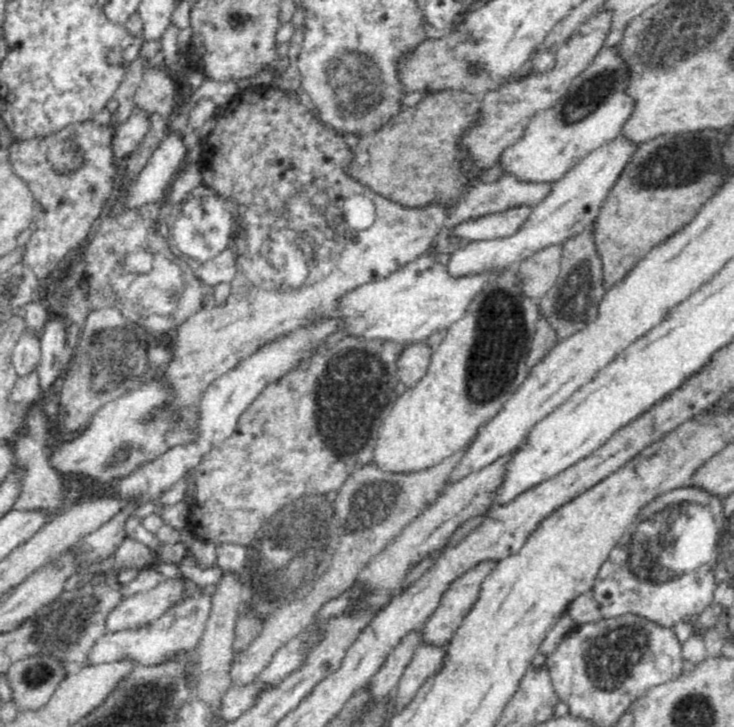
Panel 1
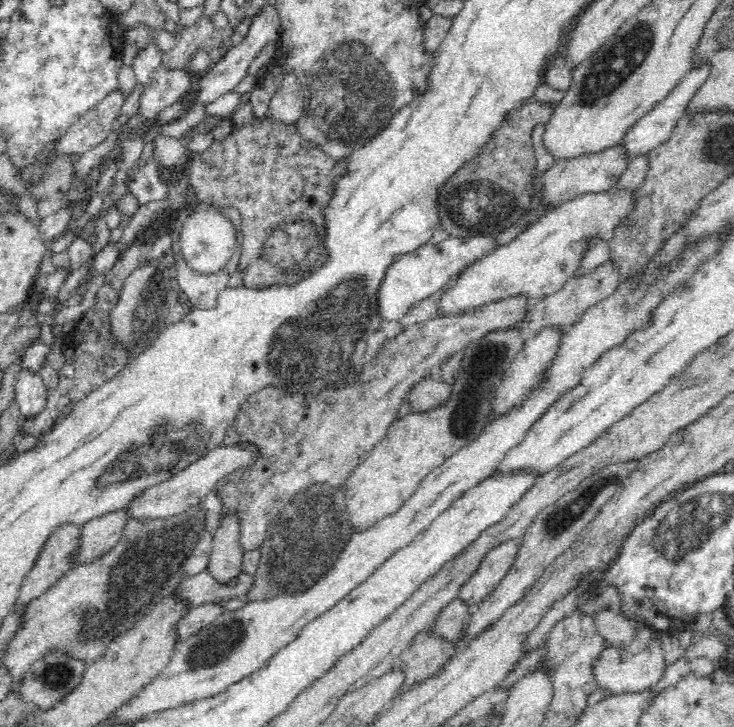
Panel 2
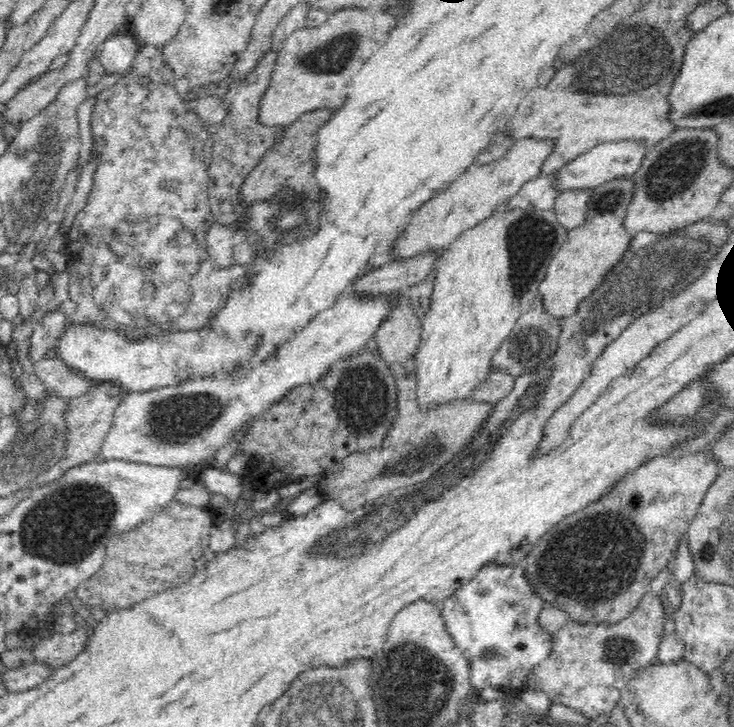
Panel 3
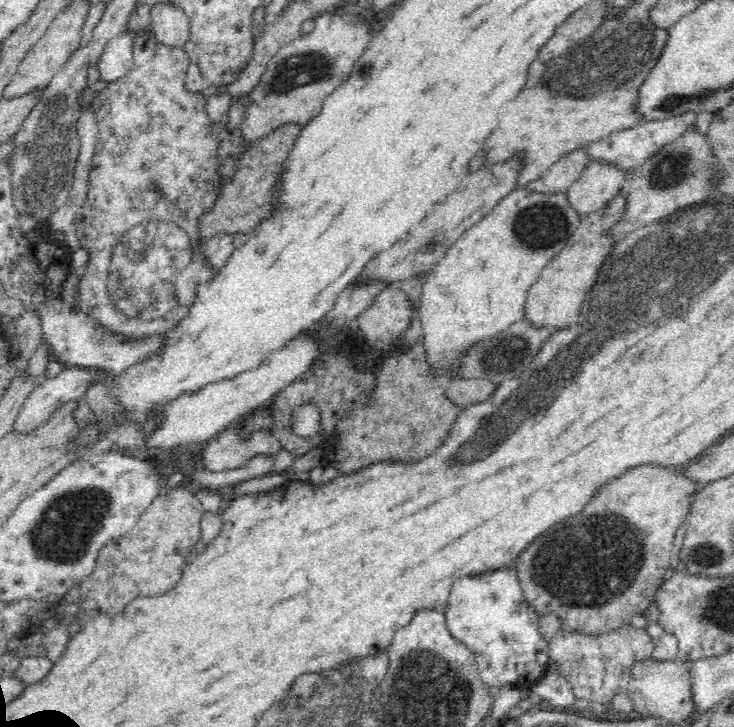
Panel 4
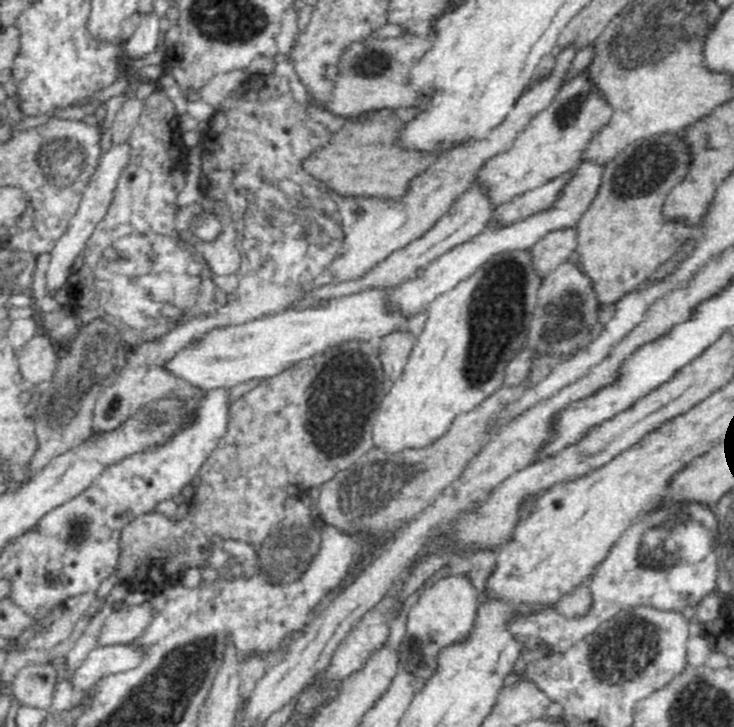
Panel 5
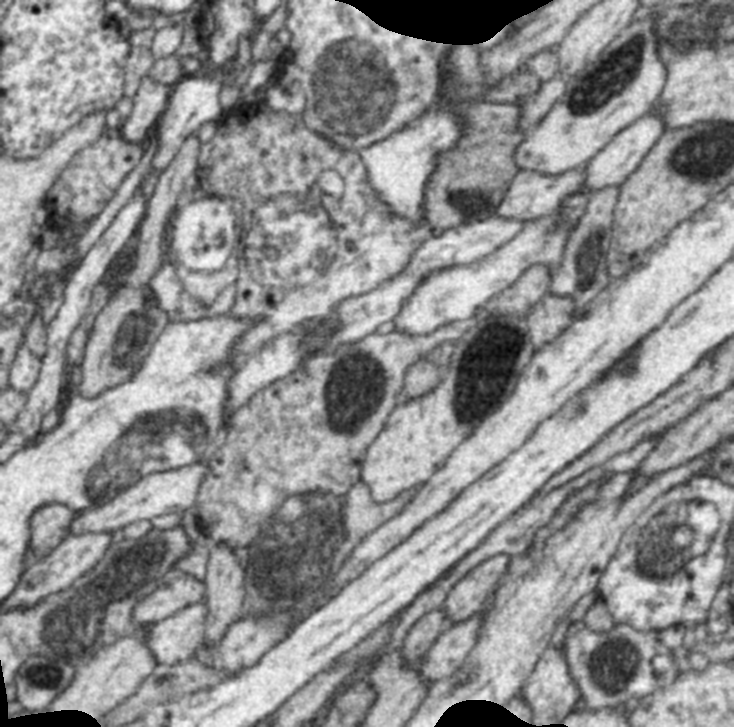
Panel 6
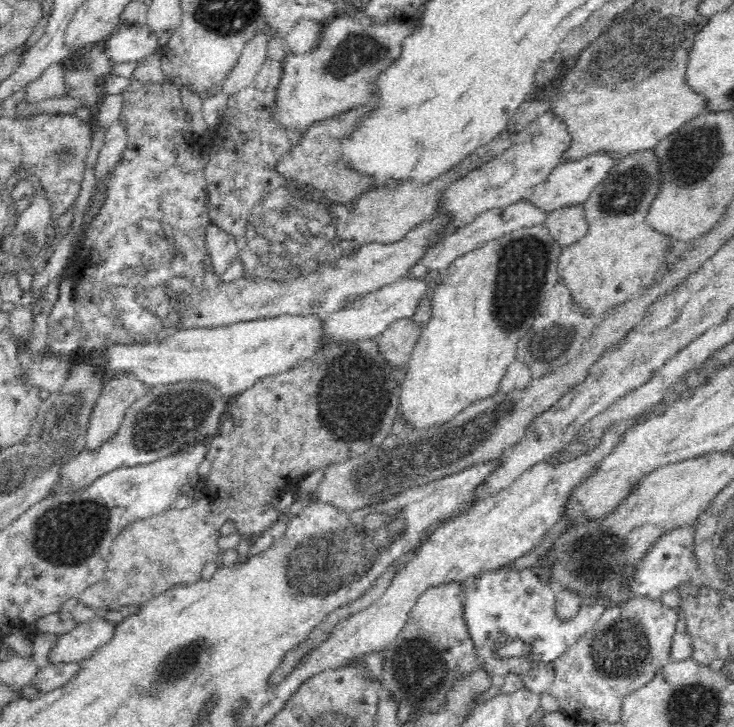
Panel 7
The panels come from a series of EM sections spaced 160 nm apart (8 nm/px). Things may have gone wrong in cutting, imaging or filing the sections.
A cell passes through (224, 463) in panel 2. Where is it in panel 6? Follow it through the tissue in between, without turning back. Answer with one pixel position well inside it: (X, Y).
(161, 493)

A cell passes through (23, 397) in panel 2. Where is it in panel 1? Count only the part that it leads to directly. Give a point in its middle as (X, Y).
(27, 353)

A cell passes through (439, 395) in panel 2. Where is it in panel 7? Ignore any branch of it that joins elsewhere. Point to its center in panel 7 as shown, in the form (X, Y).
(397, 342)

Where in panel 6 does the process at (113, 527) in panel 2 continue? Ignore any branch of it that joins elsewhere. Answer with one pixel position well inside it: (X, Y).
(75, 556)

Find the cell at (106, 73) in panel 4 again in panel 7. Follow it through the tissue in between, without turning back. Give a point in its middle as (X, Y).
(131, 44)

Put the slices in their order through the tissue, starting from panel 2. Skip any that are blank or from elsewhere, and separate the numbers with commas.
2, 6, 1, 5, 7, 3, 4

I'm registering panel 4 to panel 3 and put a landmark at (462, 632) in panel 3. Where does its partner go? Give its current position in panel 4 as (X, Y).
(473, 630)

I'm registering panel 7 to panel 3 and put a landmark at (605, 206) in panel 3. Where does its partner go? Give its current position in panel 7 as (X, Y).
(613, 204)

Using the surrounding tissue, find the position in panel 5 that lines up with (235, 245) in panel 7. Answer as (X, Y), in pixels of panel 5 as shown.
(238, 244)

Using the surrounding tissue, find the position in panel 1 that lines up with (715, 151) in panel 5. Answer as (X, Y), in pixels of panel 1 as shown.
(714, 159)

